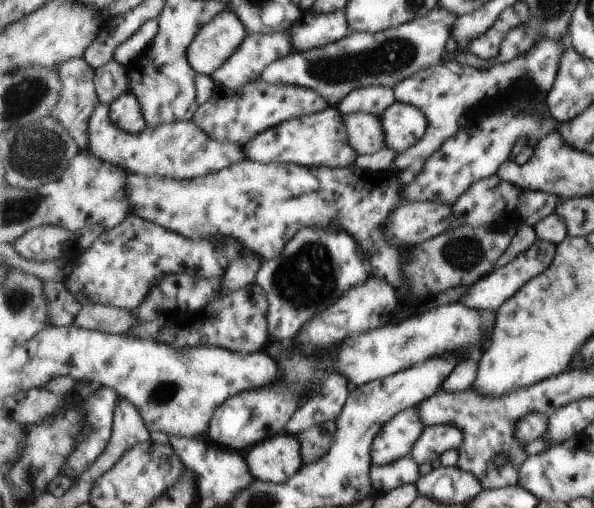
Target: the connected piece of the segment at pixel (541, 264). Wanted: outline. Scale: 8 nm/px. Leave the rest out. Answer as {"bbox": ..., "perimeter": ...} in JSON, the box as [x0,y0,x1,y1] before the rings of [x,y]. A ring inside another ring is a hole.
{"bbox":[460,239,557,312],"perimeter":[[[538,239],[538,243],[528,251],[508,264],[504,268],[495,269],[491,274],[482,278],[476,284],[473,284],[471,289],[461,298],[460,304],[471,307],[477,310],[492,310],[497,312],[506,301],[510,300],[512,295],[522,289],[536,275],[540,275],[542,271],[546,271],[552,263],[557,253],[557,246],[549,241]]]}

